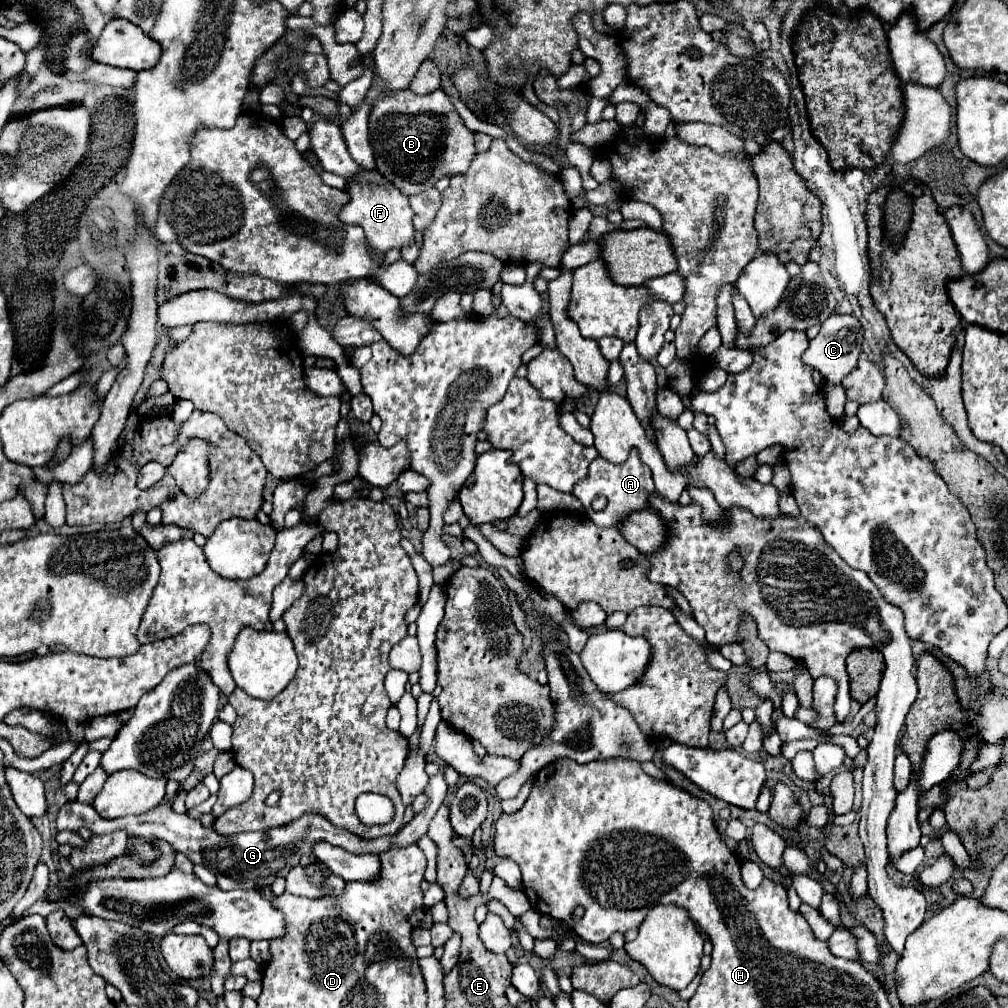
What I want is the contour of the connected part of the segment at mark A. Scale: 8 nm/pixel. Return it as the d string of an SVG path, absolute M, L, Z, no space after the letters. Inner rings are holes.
M633 448L629 458L621 464L609 464L605 458L597 458L591 462L589 466L589 476L585 480L581 480L575 488L573 488L573 496L583 504L585 514L601 528L619 528L619 524L623 524L623 520L635 512L635 510L643 510L643 508L651 508L649 498L651 498L651 490L653 490L653 480L651 480L651 470L641 462L639 452ZM597 496L605 496L607 498L607 506L601 512L595 512L591 508L593 498Z

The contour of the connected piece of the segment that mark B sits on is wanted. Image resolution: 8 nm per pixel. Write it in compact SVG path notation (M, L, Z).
M409 88L381 94L369 112L369 136L377 170L407 198L433 188L443 176L467 172L473 156L473 132L467 130L443 90L417 96Z

